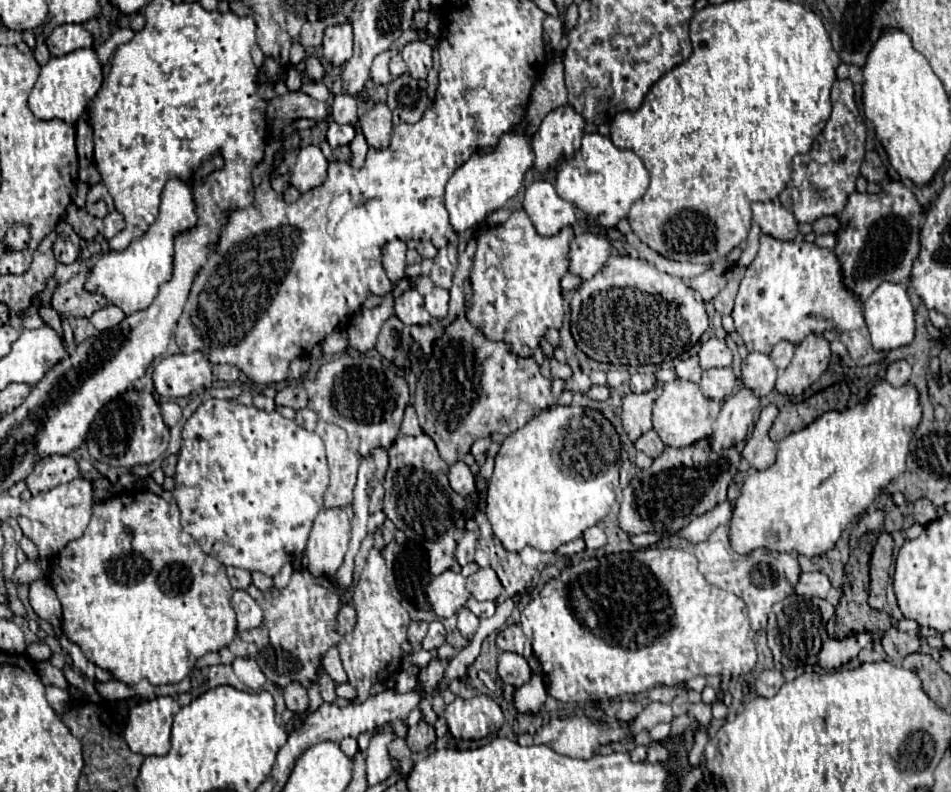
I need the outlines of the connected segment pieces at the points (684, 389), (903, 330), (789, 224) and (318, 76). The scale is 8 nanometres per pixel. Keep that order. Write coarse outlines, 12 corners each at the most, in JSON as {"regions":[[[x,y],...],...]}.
{"regions":[[[675,378],[653,404],[653,430],[685,448],[711,434],[721,404]],[[901,284],[863,302],[875,350],[909,346],[915,308]],[[777,200],[753,202],[763,234],[793,240],[799,224]],[[317,56],[305,58],[305,76],[323,80],[325,68]]]}

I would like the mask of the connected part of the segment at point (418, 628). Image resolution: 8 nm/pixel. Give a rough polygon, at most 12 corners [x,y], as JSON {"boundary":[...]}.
{"boundary":[[411,622],[409,644],[421,650],[421,642],[427,636],[427,622]]}

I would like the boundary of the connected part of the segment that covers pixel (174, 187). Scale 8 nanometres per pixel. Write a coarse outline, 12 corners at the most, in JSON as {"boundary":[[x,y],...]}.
{"boundary":[[215,152],[191,180],[171,178],[157,220],[89,272],[125,314],[173,276],[175,236],[197,224],[195,184],[223,168]]}

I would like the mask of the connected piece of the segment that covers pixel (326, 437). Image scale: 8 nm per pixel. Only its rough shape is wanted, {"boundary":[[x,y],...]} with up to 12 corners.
{"boundary":[[319,420],[331,484],[327,508],[347,508],[353,500],[359,456],[343,428]]}

